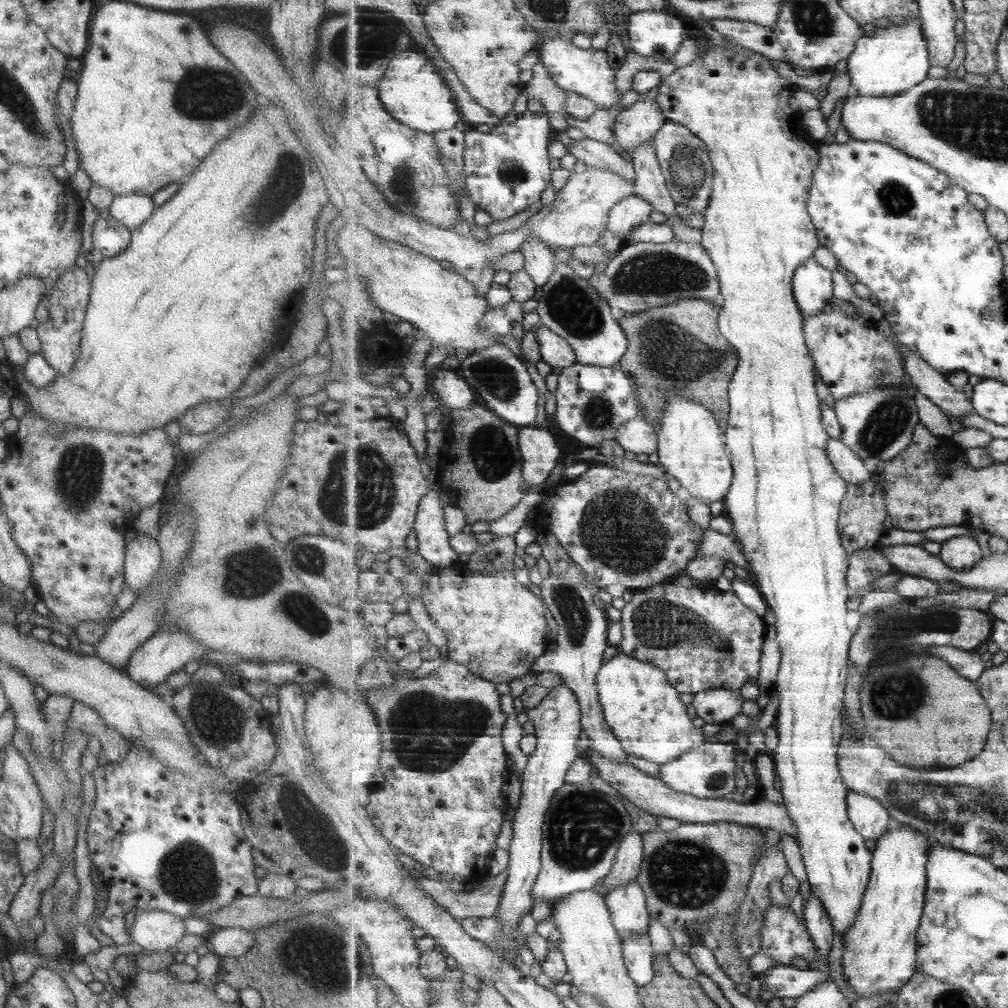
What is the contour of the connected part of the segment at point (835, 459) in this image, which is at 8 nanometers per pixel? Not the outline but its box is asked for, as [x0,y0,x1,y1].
[827,439,874,485]

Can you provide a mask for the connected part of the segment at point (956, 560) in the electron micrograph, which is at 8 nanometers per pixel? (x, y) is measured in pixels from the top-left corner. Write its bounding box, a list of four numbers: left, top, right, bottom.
[940,536,984,572]

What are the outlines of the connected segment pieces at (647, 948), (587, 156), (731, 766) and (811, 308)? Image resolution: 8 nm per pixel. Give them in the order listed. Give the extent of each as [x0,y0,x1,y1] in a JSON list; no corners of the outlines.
[[622,934,655,988],[570,137,636,182],[660,743,741,799],[794,258,833,316]]

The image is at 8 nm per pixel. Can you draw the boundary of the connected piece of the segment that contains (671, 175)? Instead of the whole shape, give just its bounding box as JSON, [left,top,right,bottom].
[653,120,715,212]

